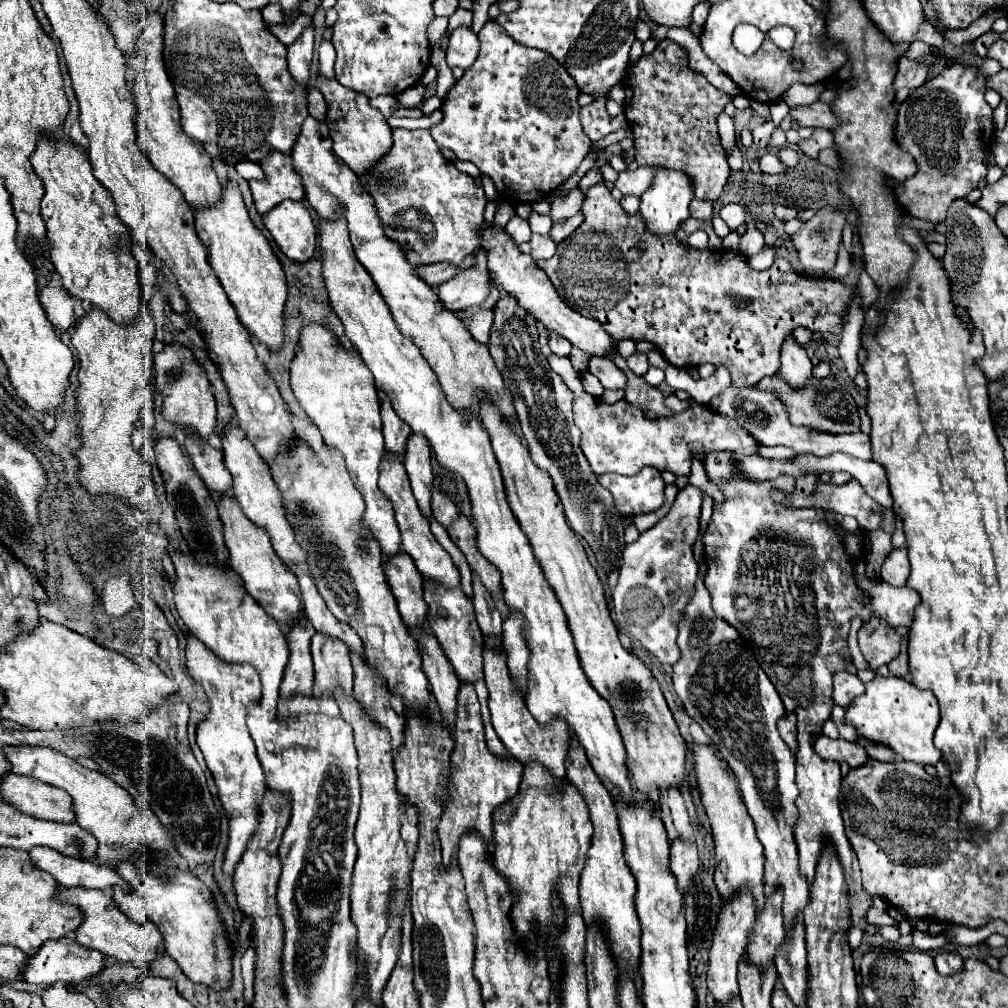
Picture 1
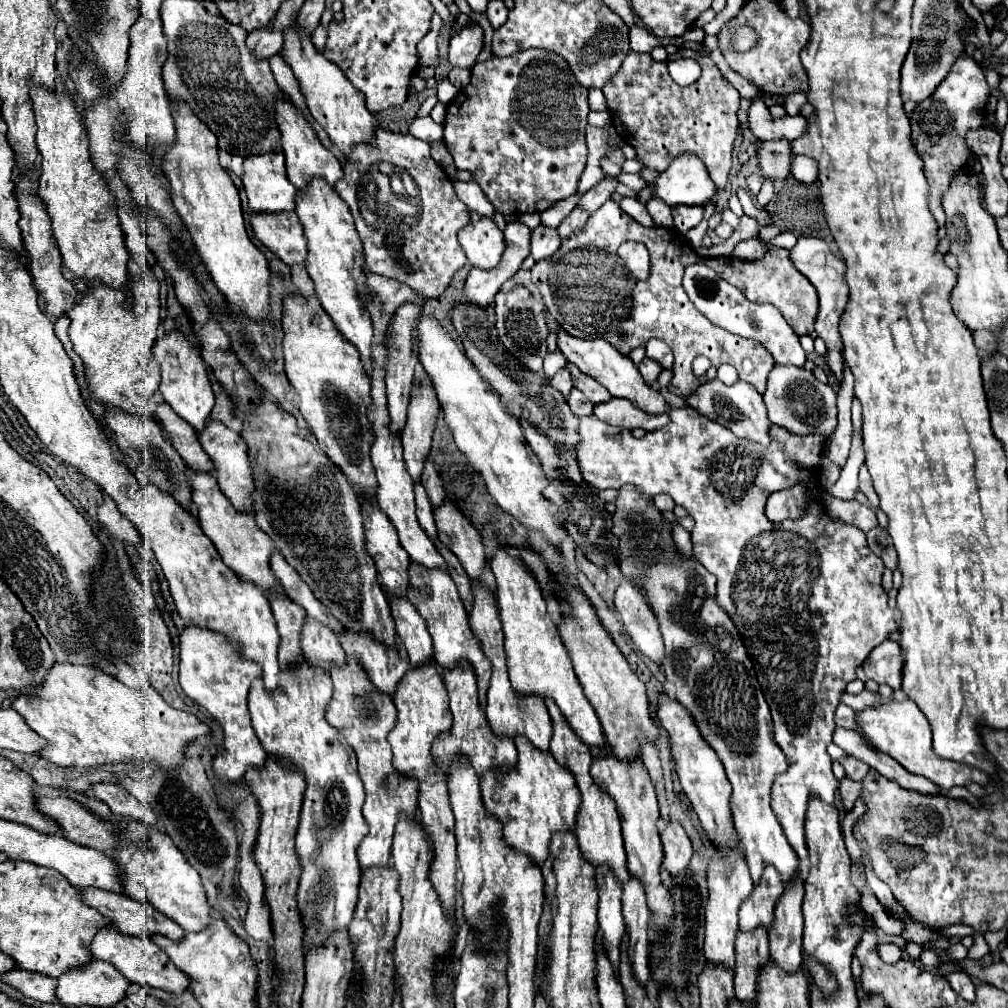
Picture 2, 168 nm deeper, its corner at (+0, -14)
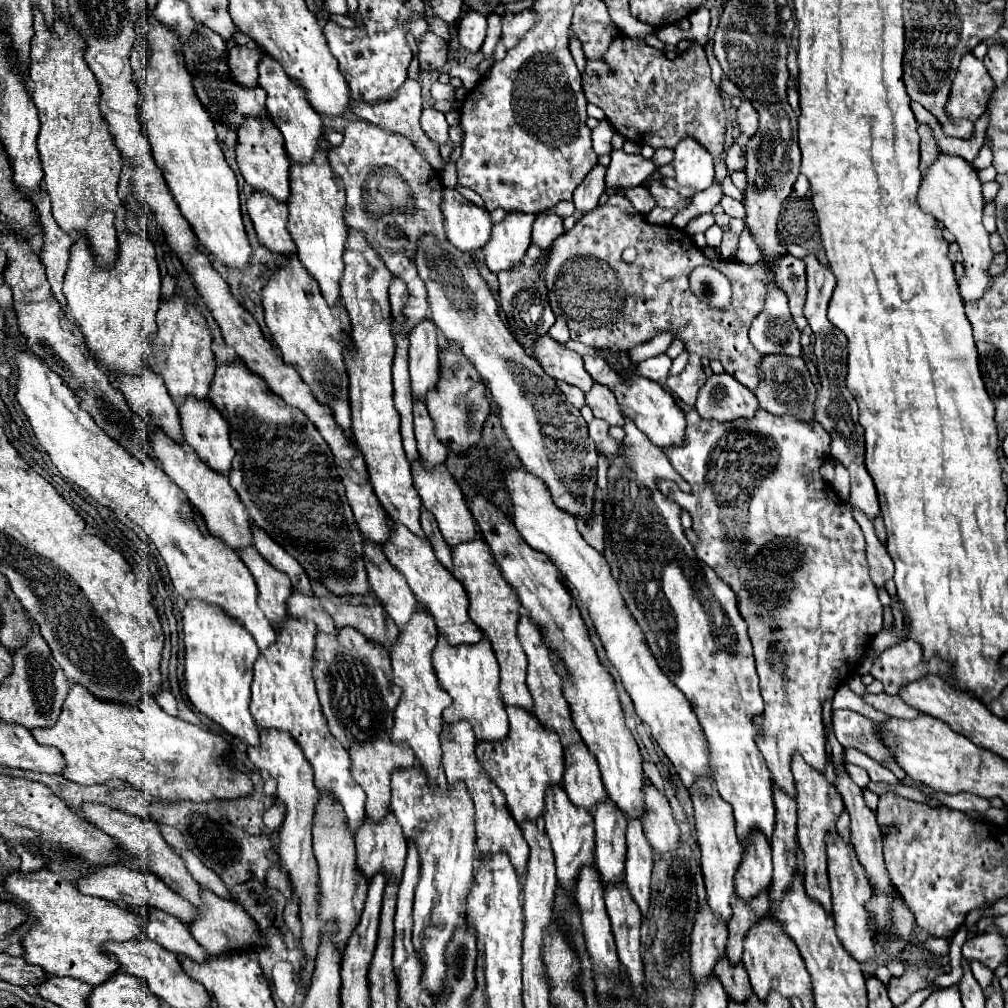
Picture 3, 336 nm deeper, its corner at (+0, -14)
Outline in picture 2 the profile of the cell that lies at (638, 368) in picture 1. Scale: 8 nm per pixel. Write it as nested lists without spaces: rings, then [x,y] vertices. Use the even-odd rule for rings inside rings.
[[[645,358],[645,360],[639,364],[639,372],[641,372],[641,376],[645,378],[647,384],[653,384],[653,382],[657,380],[657,376],[659,376],[661,370],[663,370],[661,364],[655,362],[653,358]]]

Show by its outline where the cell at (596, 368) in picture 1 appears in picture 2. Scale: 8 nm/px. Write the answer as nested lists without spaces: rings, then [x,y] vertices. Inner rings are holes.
[[[567,364],[567,370],[571,372],[571,378],[573,378],[573,384],[577,390],[581,390],[593,404],[599,404],[599,402],[607,402],[611,400],[611,394],[607,388],[603,388],[597,380],[593,380],[591,376],[583,374],[577,366],[571,366]]]

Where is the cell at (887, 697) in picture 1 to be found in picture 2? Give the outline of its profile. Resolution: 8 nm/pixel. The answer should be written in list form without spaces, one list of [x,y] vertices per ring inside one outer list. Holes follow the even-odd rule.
[[[889,698],[879,708],[863,710],[857,714],[857,724],[877,750],[889,754],[893,760],[897,760],[911,774],[925,776],[941,788],[949,790],[953,786],[967,786],[969,782],[979,782],[981,786],[985,786],[991,782],[991,776],[987,772],[983,772],[983,770],[977,772],[973,766],[967,766],[967,764],[949,762],[945,758],[939,758],[933,752],[929,722],[923,716],[923,712],[919,710],[919,706],[915,706],[915,702],[911,702],[909,698],[901,700],[901,702]]]

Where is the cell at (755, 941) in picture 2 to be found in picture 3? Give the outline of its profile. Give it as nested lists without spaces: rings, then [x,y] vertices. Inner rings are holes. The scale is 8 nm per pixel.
[[[759,894],[759,898],[755,898],[755,902],[751,902],[751,906],[743,906],[743,902],[739,902],[739,898],[735,898],[735,902],[731,902],[731,908],[733,908],[733,916],[731,916],[731,924],[727,924],[727,928],[729,928],[727,958],[731,964],[739,964],[741,954],[743,954],[743,940],[745,940],[747,932],[759,920],[763,920],[769,912],[767,894]]]

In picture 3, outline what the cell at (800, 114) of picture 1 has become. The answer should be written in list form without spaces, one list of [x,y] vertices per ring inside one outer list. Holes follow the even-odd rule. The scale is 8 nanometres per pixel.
[[[743,102],[737,110],[737,122],[739,122],[739,128],[745,136],[753,136],[759,128],[759,112],[753,108],[751,102]]]

